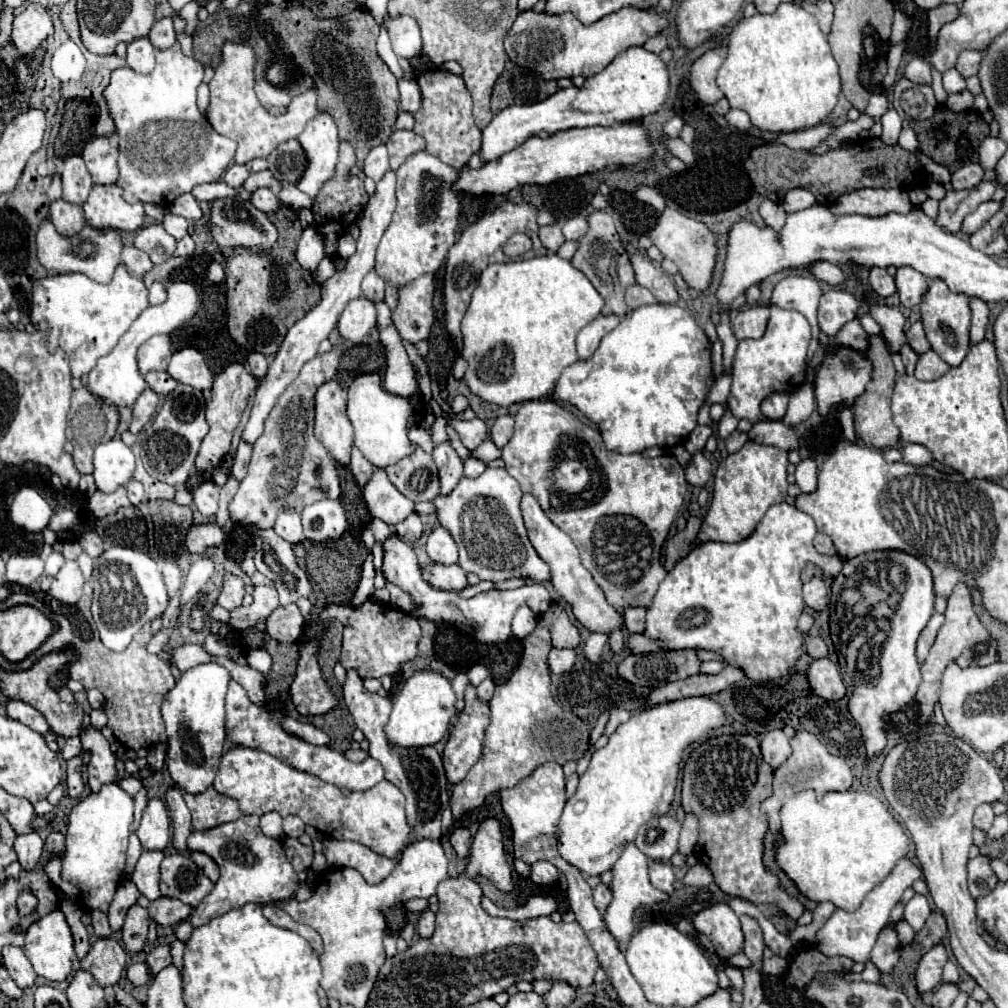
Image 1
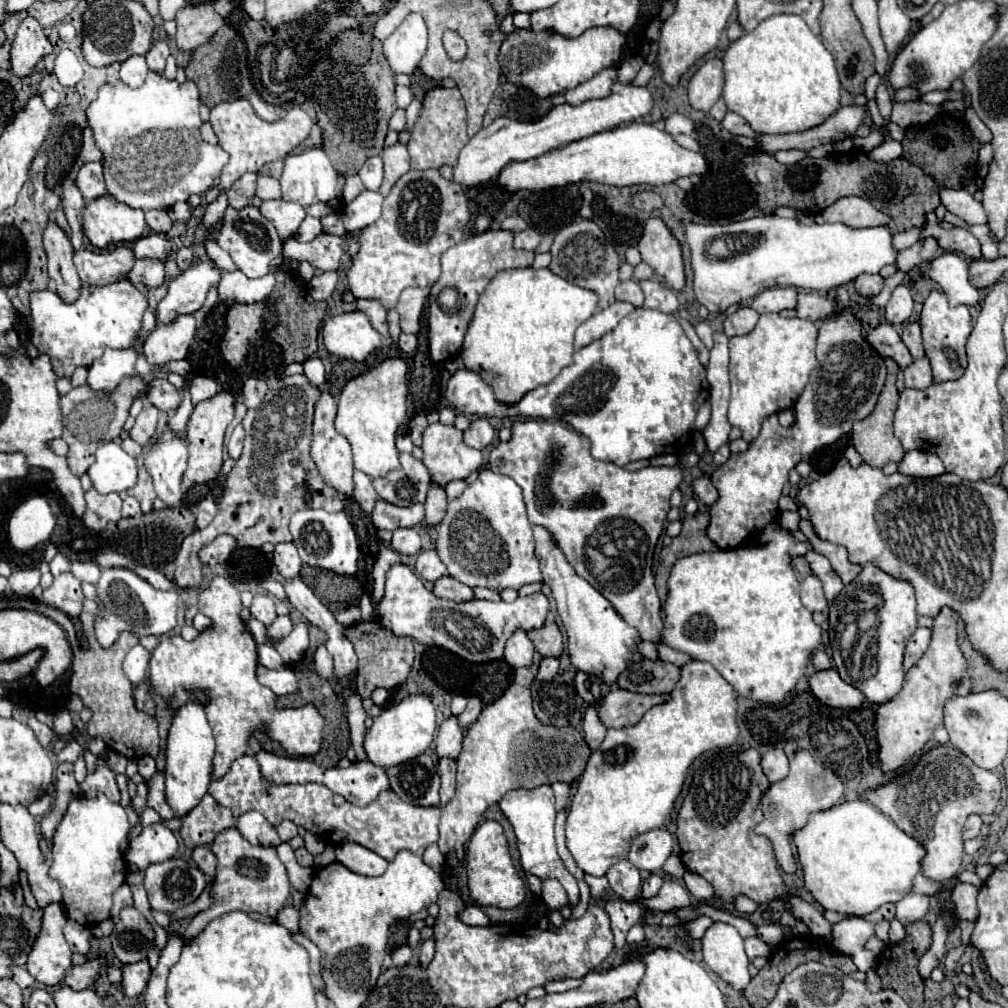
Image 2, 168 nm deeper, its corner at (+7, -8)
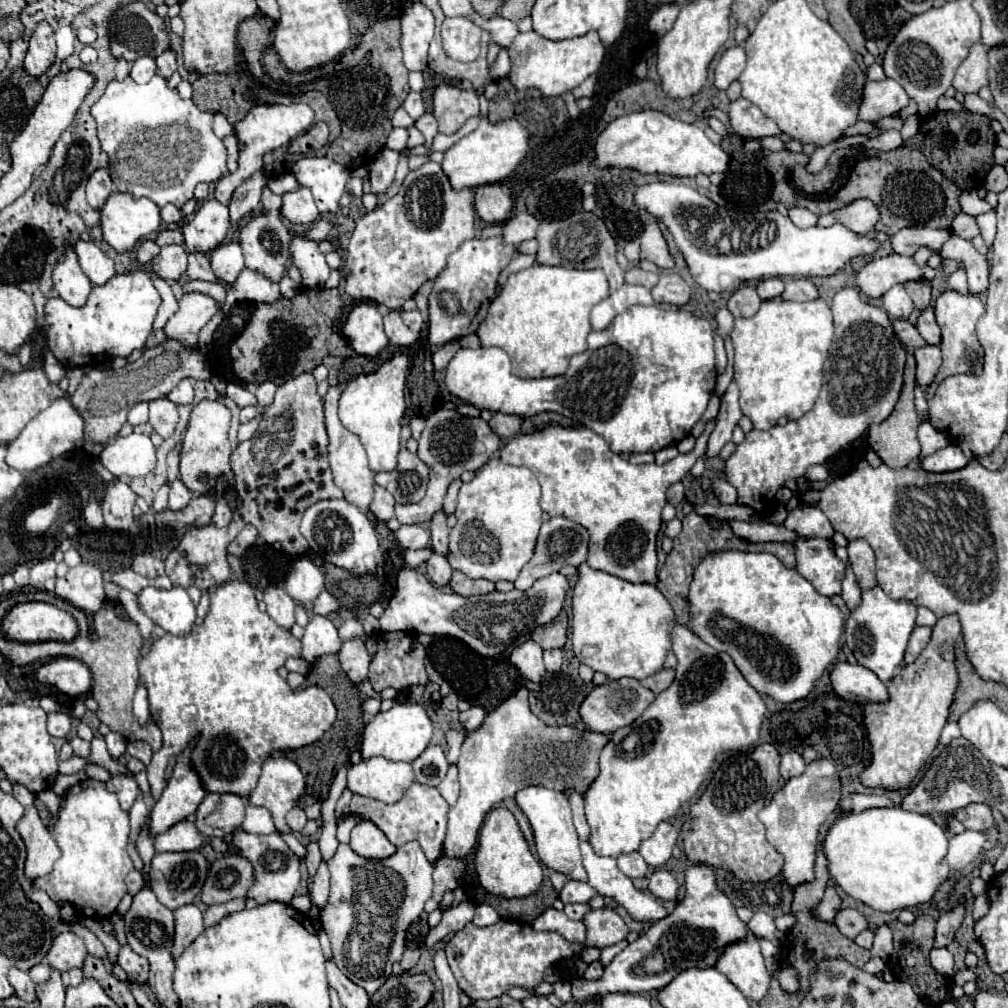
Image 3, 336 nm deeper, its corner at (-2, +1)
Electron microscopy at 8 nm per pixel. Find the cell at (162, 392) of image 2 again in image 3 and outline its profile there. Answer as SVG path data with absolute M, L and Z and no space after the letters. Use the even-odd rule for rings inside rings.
M182 379L174 389L172 393L168 395L168 399L176 405L184 405L184 403L192 403L194 399L194 387L192 387L192 379Z

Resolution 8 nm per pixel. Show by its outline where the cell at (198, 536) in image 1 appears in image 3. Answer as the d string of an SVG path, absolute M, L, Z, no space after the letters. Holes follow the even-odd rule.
M246 525L246 527L240 531L240 535L230 543L228 551L230 551L232 555L236 555L236 557L242 557L242 553L244 553L256 539L258 539L258 531L256 531L256 527Z

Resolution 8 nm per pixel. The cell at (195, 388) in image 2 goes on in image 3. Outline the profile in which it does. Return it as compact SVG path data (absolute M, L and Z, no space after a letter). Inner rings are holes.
M228 383L226 387L226 395L240 407L246 407L246 405L254 405L258 407L258 401L256 401L256 395L246 389L246 387L240 387L240 385L234 385L234 383Z

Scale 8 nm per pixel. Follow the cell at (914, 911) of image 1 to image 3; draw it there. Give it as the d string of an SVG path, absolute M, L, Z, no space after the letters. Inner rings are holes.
M992 827L988 831L966 829L964 833L952 837L946 861L950 861L950 865L954 865L954 871L960 871L968 863L972 863L982 849L986 849L986 851L994 849L1000 843L1000 839L1002 839L1002 833L998 827Z

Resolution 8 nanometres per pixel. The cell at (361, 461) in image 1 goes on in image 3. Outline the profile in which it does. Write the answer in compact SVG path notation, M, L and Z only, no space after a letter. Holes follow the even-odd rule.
M376 485L374 491L374 501L370 505L370 511L374 513L374 517L378 521L390 521L394 517L394 497L390 497L390 493L386 493L386 489Z

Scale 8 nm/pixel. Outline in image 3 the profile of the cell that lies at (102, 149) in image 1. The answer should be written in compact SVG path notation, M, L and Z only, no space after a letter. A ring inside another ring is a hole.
M106 169L94 171L86 185L86 197L88 197L90 207L94 207L98 211L110 197L110 193L114 193L114 183L112 183L108 171Z

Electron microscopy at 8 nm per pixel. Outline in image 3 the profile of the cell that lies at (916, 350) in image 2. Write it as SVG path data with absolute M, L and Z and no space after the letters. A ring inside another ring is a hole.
M924 309L918 317L918 323L916 323L920 335L926 339L926 343L930 345L940 345L940 327L936 323L936 317L934 317L934 309Z

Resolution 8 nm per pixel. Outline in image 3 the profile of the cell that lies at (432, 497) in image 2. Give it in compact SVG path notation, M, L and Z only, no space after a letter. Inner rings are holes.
M438 511L430 521L430 537L432 537L432 549L438 555L448 555L448 527L446 527L446 515Z

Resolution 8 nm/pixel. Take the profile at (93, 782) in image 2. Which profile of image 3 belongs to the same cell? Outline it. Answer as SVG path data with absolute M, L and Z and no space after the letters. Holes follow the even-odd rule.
M116 773L106 785L108 785L108 789L110 789L112 793L118 795L120 807L122 807L124 811L130 811L132 803L134 803L136 797L140 795L140 787L138 787L138 783L134 781L132 775L120 775L120 773Z

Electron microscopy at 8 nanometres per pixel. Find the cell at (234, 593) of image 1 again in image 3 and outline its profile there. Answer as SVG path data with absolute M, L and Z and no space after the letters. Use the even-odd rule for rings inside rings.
M226 581L224 585L218 585L218 589L212 589L210 591L210 613L206 615L204 623L202 625L194 625L192 633L186 635L186 637L176 637L176 635L170 635L166 633L162 639L154 641L148 649L148 653L144 653L140 659L138 659L138 671L140 671L140 681L142 685L148 689L148 701L150 701L150 715L152 719L156 721L156 725L160 727L162 731L162 749L156 751L152 755L152 763L148 765L146 773L148 773L148 781L150 781L150 789L152 789L152 797L158 801L160 793L164 791L170 775L172 775L172 769L176 765L176 759L182 755L182 751L190 745L192 739L196 739L196 745L194 747L200 747L200 761L204 761L204 771L208 771L208 791L210 793L234 793L234 795L242 795L242 797L248 797L250 791L256 787L258 783L258 777L260 777L260 767L264 763L264 759L274 753L274 751L288 751L288 749L300 749L300 747L306 747L314 741L318 741L334 723L336 719L336 707L332 703L332 699L328 697L328 694L320 687L310 686L304 691L292 691L290 685L286 683L286 679L282 679L278 675L278 669L284 667L284 661L288 657L300 657L302 655L302 643L300 639L296 639L288 629L276 625L268 613L260 613L258 611L258 601L254 597L254 589L248 585L248 583L240 583L240 581Z

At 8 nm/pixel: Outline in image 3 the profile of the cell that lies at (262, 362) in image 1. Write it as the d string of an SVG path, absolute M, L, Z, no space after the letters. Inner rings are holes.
M266 381L266 383L258 385L256 397L258 397L258 403L260 403L260 407L268 407L268 405L272 403L272 399L274 399L274 393L276 393L276 385L274 385L274 383Z

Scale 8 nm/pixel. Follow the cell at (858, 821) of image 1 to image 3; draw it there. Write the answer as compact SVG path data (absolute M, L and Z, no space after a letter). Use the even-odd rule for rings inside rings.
M902 807L866 809L862 813L844 813L828 829L824 837L824 853L828 857L828 871L832 881L856 901L870 905L876 911L898 911L928 903L942 883L950 877L950 865L944 863L948 853L950 833L938 825L930 815L904 811Z

